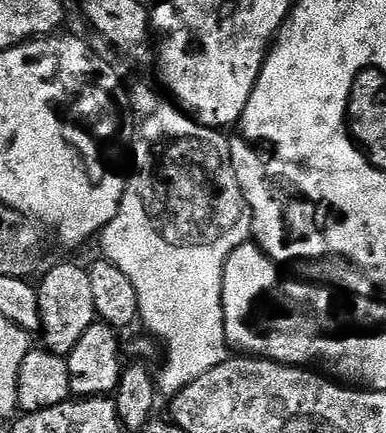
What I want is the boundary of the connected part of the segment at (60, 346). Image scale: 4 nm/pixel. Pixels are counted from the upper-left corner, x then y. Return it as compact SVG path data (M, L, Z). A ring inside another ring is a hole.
M60 263L57 267L46 271L39 276L40 283L38 282L36 287L40 310L39 334L44 335L42 343L49 351L67 357L74 349L74 345L78 345L82 333L86 333L86 329L90 329L90 325L97 322L94 289L90 286L87 266L79 267L76 263Z

